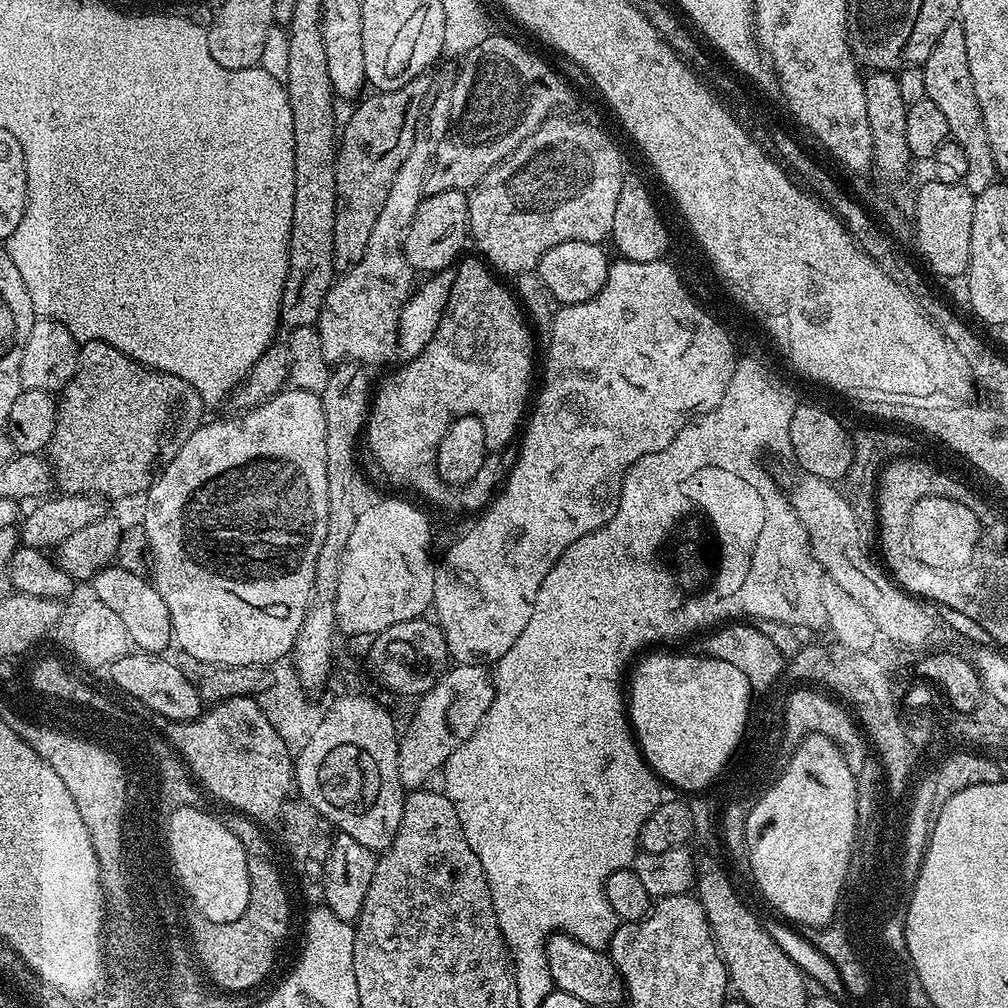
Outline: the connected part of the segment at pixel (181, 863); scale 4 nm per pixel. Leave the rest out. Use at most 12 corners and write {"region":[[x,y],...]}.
{"region":[[218,815],[174,821],[174,855],[202,914],[250,902],[248,853]]}

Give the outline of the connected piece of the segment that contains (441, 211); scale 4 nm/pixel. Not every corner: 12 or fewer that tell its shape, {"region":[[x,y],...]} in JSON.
{"region":[[425,195],[404,236],[423,274],[451,269],[469,236],[468,198]]}

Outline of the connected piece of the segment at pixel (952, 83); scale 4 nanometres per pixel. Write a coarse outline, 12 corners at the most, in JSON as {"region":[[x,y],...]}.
{"region":[[942,30],[922,65],[926,99],[964,155],[962,182],[978,197],[997,183],[974,94],[966,30]]}

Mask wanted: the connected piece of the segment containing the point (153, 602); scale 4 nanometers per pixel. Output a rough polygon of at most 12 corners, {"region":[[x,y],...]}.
{"region":[[100,571],[91,595],[141,652],[173,647],[170,610],[151,579]]}

